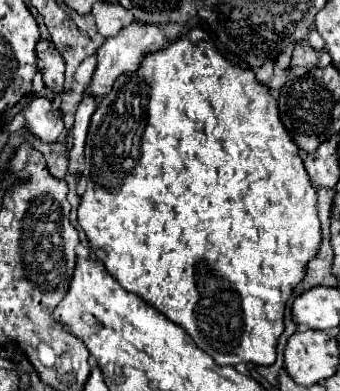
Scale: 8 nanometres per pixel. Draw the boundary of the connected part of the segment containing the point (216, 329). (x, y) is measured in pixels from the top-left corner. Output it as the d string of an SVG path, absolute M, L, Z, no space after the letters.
M201 25L192 27L178 41L168 47L148 53L136 73L122 75L114 81L110 95L98 101L96 113L90 119L86 139L86 165L82 175L86 177L86 193L80 197L78 225L84 229L94 255L106 265L108 273L118 279L126 289L142 297L146 303L164 313L170 321L184 327L184 331L214 357L220 365L236 365L238 361L272 365L276 361L276 341L284 331L284 307L292 289L302 281L306 263L320 249L320 221L316 215L316 189L308 179L304 161L298 157L298 147L284 129L278 115L278 103L270 89L256 79L256 73L240 63L234 63L215 45L211 35Z

